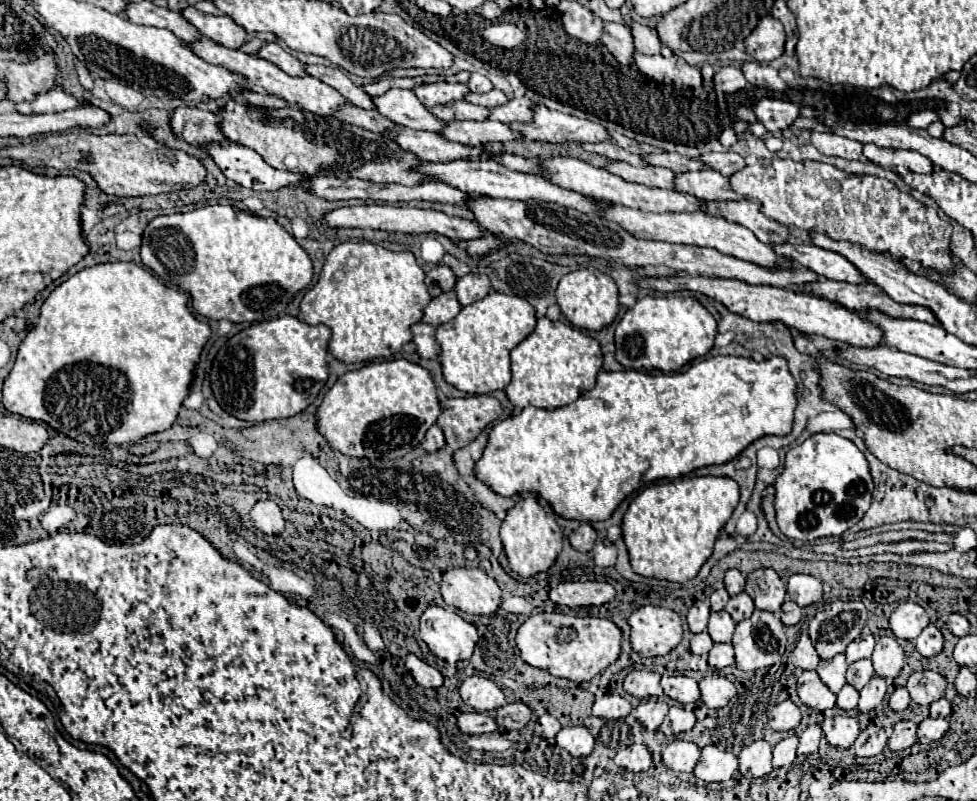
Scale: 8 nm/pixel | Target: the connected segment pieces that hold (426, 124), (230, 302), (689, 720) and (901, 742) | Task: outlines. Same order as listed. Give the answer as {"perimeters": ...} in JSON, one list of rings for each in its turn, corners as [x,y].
{"perimeters":[[[[389,89],[381,97],[373,97],[375,109],[391,119],[393,123],[411,127],[411,129],[421,129],[421,131],[441,131],[443,121],[433,117],[429,109],[415,97],[411,89]]],[[[213,205],[213,207],[203,207],[203,209],[195,209],[195,211],[189,211],[189,213],[177,213],[177,215],[165,215],[165,217],[155,217],[147,227],[145,227],[145,233],[143,233],[143,245],[141,245],[141,259],[143,259],[143,265],[149,267],[155,275],[159,275],[163,281],[171,283],[171,285],[177,285],[181,287],[183,291],[187,291],[193,299],[193,309],[207,317],[207,319],[229,319],[233,323],[259,323],[259,321],[267,321],[267,319],[277,319],[285,307],[295,299],[295,295],[299,291],[303,291],[305,287],[309,287],[311,279],[313,279],[313,261],[311,257],[307,255],[307,251],[273,219],[265,219],[265,217],[259,217],[259,215],[253,215],[253,213],[245,213],[241,209],[233,209],[231,205]]],[[[673,705],[661,725],[661,731],[665,735],[677,735],[683,731],[691,731],[695,725],[695,713],[691,709],[685,709],[683,705]]],[[[899,721],[893,727],[893,735],[889,737],[889,747],[893,751],[909,749],[917,741],[917,725],[913,721]]]]}

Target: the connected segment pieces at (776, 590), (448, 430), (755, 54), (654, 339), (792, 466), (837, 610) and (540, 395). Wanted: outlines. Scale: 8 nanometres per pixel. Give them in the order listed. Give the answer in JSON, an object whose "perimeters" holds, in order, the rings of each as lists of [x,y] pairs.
{"perimeters":[[[[757,569],[747,575],[745,593],[755,601],[757,609],[779,613],[787,587],[773,569]]],[[[491,395],[445,399],[441,403],[441,411],[437,425],[445,431],[445,441],[451,449],[467,447],[487,425],[503,415],[501,403]]],[[[763,17],[753,33],[745,39],[747,53],[761,63],[769,63],[783,55],[785,51],[785,31],[783,25],[773,17]]],[[[647,295],[631,307],[615,327],[615,357],[627,369],[679,371],[697,357],[711,351],[717,335],[717,321],[693,297]]],[[[817,433],[811,435],[805,443],[799,447],[793,447],[787,451],[785,457],[785,469],[775,479],[775,509],[777,509],[777,521],[781,531],[799,541],[813,541],[819,537],[829,535],[841,535],[847,529],[851,529],[871,507],[873,497],[873,477],[869,469],[869,461],[865,459],[863,451],[857,449],[857,445],[837,433]]],[[[835,599],[827,603],[809,621],[809,637],[821,659],[845,653],[849,641],[857,639],[867,621],[867,609],[861,601]]],[[[541,317],[535,331],[511,351],[513,379],[505,393],[515,407],[533,405],[541,409],[557,409],[577,401],[583,391],[593,389],[601,367],[603,351],[597,339],[569,323]]]]}

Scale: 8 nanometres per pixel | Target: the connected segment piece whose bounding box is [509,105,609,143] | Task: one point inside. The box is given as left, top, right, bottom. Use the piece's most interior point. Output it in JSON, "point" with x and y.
{"point":[547,125]}

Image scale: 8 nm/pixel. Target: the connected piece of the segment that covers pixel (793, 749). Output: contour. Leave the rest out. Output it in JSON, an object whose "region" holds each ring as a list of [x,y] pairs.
{"region":[[[789,735],[783,741],[779,741],[773,747],[773,767],[791,765],[795,761],[795,757],[797,757],[797,745],[799,745],[797,735]]]}

